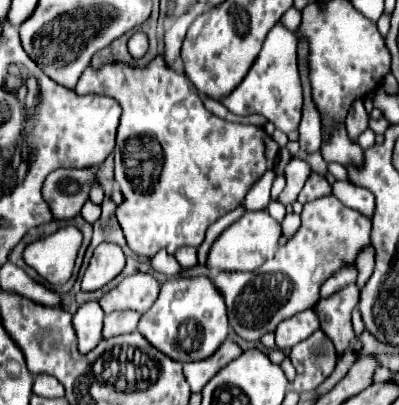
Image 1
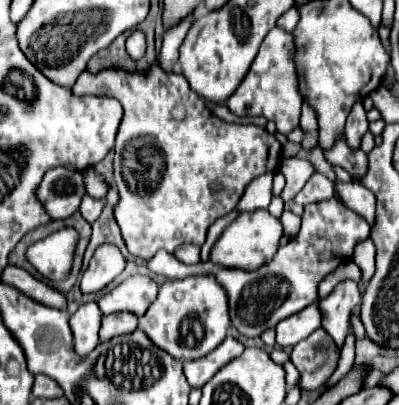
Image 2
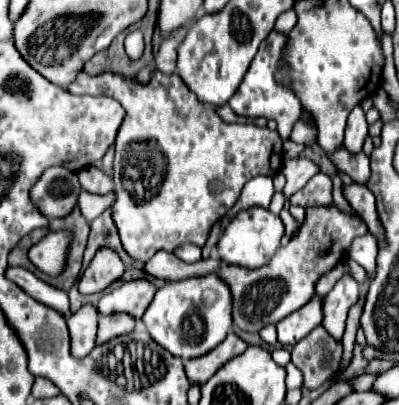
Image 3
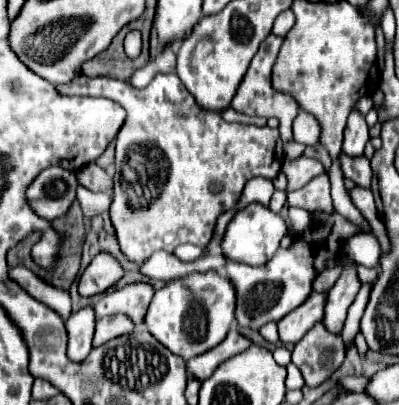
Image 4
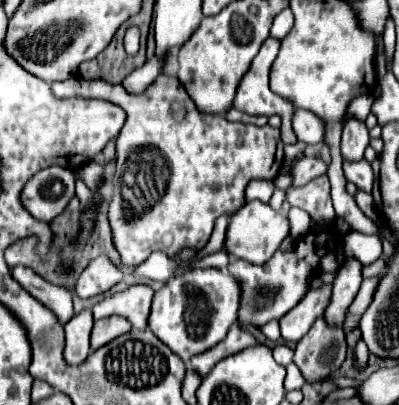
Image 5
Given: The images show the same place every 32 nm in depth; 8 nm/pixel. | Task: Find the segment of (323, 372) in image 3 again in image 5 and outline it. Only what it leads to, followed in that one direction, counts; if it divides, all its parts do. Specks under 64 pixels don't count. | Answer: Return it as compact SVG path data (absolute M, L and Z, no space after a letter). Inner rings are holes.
M324 316L312 324L306 336L294 350L294 364L304 374L306 382L316 382L340 368L348 352L346 334L342 326L328 326Z

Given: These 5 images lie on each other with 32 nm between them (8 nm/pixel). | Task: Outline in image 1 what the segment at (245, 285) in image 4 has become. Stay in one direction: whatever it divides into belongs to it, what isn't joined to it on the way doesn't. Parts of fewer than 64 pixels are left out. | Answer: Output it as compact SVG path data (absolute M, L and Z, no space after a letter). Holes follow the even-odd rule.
M324 196L304 204L298 232L276 250L276 256L256 272L212 272L214 284L224 294L230 326L244 340L258 340L266 332L306 310L320 300L320 284L342 266L354 264L360 248L370 244L372 222L360 212L346 208L336 196Z

